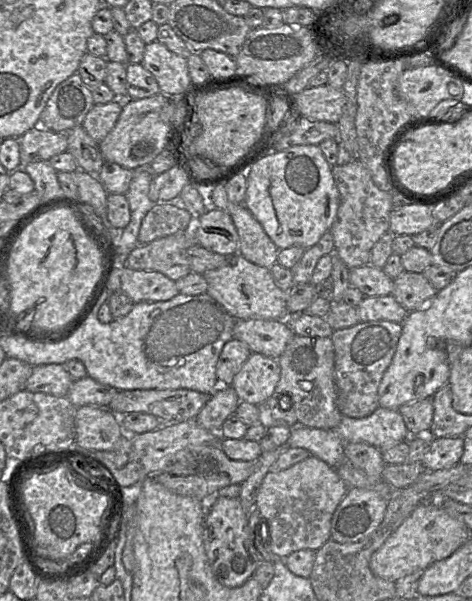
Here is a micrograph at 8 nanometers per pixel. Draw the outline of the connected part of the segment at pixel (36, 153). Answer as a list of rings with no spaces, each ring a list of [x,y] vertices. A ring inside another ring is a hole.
[[[37,125],[19,138],[19,146],[20,167],[23,167],[32,162],[48,161],[67,151],[68,141],[66,133],[54,132]]]

